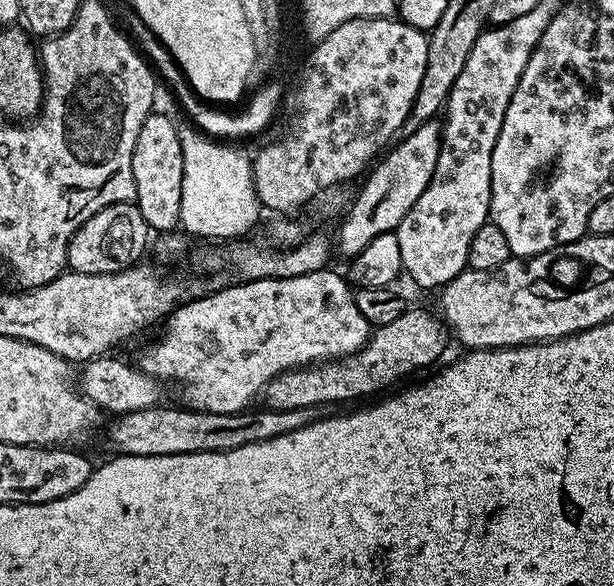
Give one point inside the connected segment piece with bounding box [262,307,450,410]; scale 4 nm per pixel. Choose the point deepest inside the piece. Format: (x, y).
(415, 339)

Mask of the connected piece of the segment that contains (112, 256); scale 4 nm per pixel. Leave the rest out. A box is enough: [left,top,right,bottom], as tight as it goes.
[67,203,149,274]

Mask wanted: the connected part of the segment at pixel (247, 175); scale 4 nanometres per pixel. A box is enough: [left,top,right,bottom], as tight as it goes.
[179,127,262,242]

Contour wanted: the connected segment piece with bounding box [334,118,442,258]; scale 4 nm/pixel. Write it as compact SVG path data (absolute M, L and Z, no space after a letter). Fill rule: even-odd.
M439 119L427 120L422 126L418 126L418 130L414 130L414 134L404 136L395 147L385 151L367 173L360 193L357 196L355 193L350 207L343 213L344 221L340 224L340 233L337 234L336 240L334 236L335 247L336 244L340 247L345 258L357 256L367 244L378 238L378 234L395 232L402 218L410 214L414 202L422 198L422 190L426 190L430 178L434 178L434 166L438 166L440 153L441 131L442 124Z

